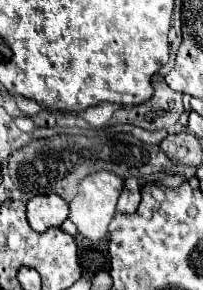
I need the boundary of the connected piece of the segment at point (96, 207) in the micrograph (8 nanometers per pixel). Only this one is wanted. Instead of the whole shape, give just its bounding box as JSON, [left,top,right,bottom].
[69,171,123,241]

